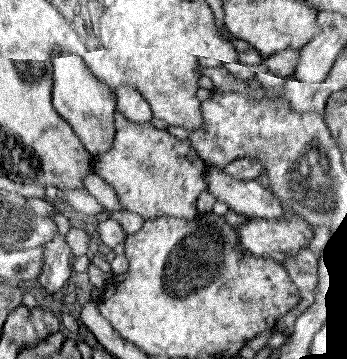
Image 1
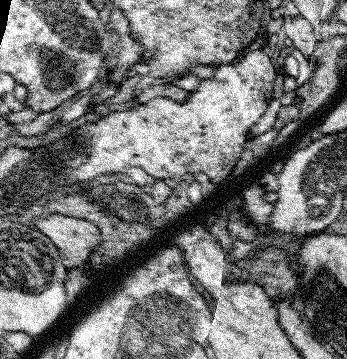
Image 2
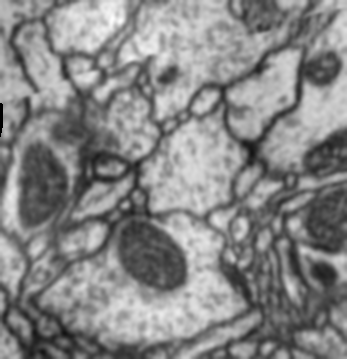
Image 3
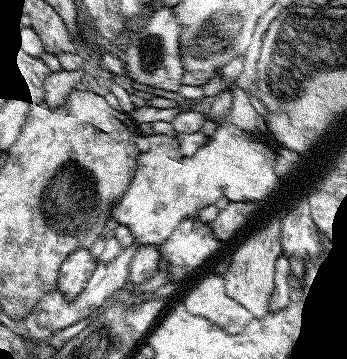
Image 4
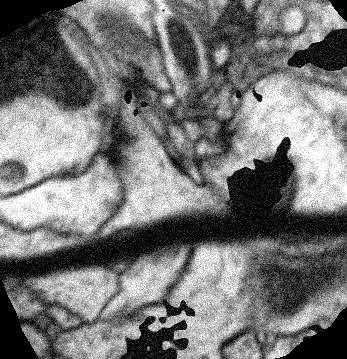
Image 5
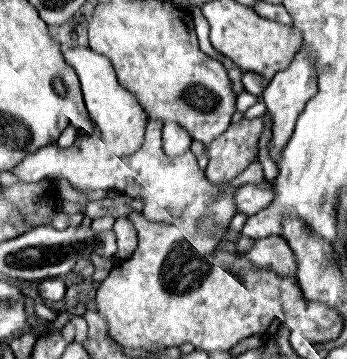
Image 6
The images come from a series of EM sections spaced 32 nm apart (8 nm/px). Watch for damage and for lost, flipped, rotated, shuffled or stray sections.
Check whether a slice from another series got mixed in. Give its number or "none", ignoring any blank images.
2

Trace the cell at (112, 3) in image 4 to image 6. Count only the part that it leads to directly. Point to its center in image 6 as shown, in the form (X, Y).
(1, 321)

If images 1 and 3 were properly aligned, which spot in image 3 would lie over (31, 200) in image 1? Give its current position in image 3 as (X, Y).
(308, 192)

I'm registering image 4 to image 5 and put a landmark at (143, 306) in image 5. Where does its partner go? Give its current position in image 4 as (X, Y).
(207, 317)

